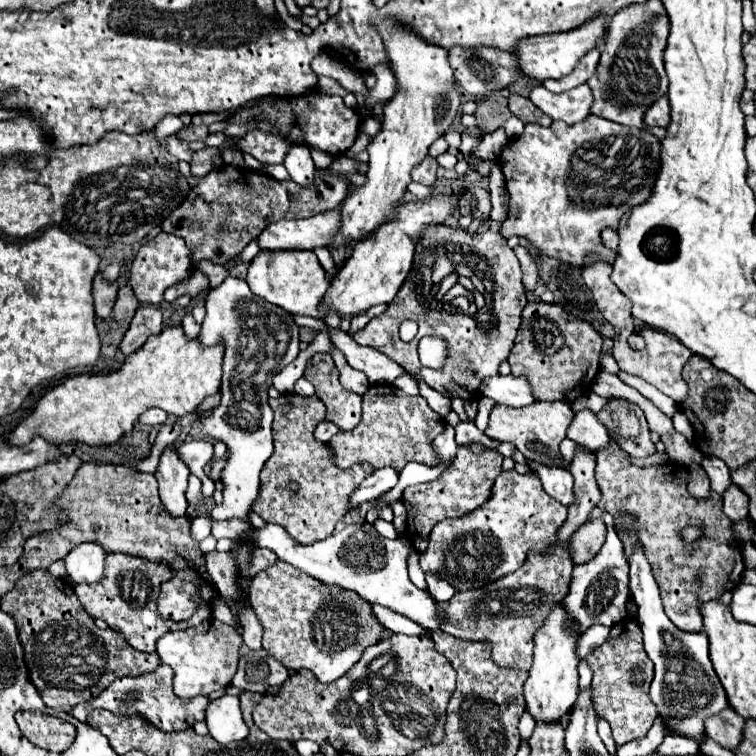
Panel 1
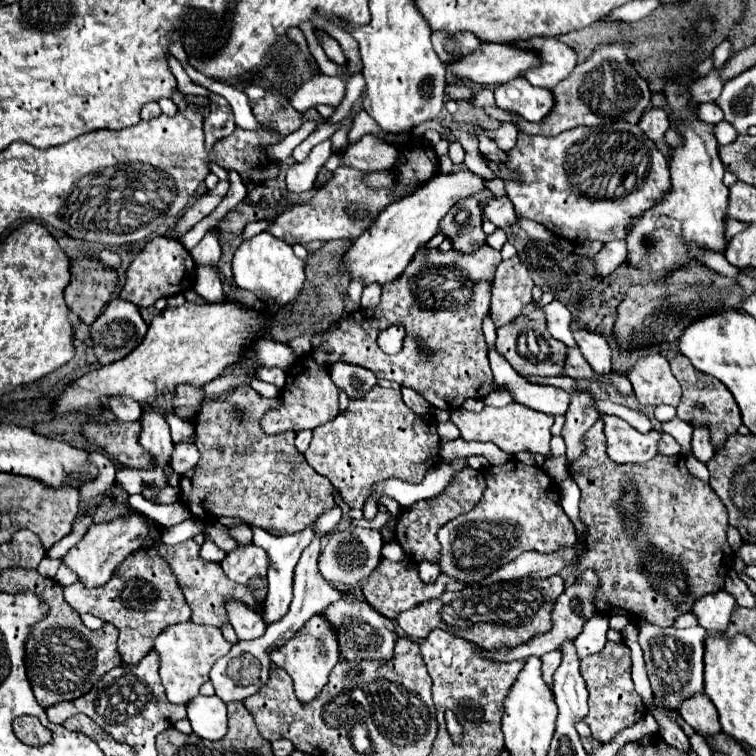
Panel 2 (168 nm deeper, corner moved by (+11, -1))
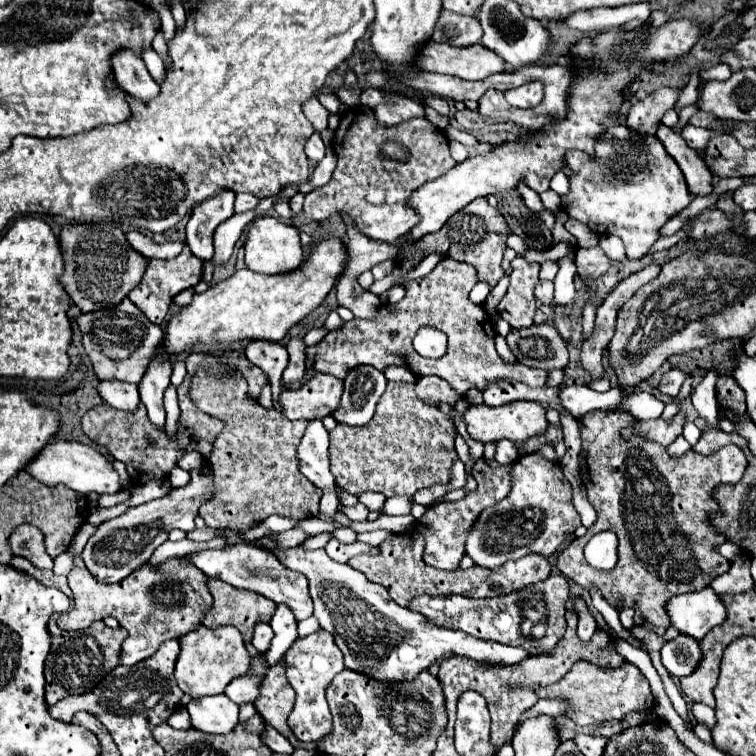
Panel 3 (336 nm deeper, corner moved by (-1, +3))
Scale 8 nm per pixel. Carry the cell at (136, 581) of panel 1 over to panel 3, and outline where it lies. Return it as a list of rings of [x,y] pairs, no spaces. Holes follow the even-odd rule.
[[[178,558],[166,560],[158,570],[144,564],[120,584],[100,584],[86,568],[72,568],[68,586],[72,590],[74,606],[66,614],[60,614],[56,624],[62,630],[78,632],[88,628],[94,620],[106,616],[116,618],[120,626],[128,630],[128,640],[122,642],[120,650],[120,664],[134,666],[144,658],[150,658],[162,642],[182,638],[202,624],[206,612],[212,608],[212,594],[208,592],[206,580],[208,578],[198,568],[192,568],[192,564],[184,564]]]

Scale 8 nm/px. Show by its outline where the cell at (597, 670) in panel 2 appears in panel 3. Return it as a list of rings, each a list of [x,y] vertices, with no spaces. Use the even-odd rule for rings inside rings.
[[[576,662],[574,668],[556,684],[538,686],[538,698],[556,698],[568,702],[566,716],[574,720],[578,726],[598,726],[606,720],[622,720],[628,712],[650,710],[654,706],[654,696],[650,692],[650,684],[644,674],[630,662],[620,668],[604,672],[588,662]]]

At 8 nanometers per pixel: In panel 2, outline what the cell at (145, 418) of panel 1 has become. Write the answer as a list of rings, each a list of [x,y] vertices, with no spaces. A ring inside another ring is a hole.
[[[112,398],[108,400],[108,408],[116,414],[118,420],[124,420],[124,422],[134,422],[142,418],[142,406],[128,398]]]

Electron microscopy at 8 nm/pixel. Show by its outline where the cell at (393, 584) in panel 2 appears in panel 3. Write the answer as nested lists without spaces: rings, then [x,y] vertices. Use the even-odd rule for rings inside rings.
[[[416,528],[410,532],[404,532],[404,534],[392,534],[384,542],[380,542],[380,546],[378,546],[380,552],[376,556],[360,554],[360,556],[350,558],[348,564],[352,568],[360,570],[370,582],[384,586],[388,590],[390,598],[400,606],[408,606],[408,600],[412,600],[412,596],[420,596],[420,594],[430,594],[430,596],[462,594],[462,596],[470,596],[470,598],[492,598],[492,596],[512,594],[526,586],[534,586],[540,580],[546,580],[550,574],[548,560],[544,556],[536,556],[536,554],[528,554],[524,558],[512,560],[508,564],[502,564],[496,570],[488,570],[488,568],[480,568],[480,566],[472,566],[468,570],[456,570],[456,572],[438,570],[438,568],[424,564],[424,560],[422,560],[424,546],[420,544],[420,540],[424,540],[424,534],[418,532]]]

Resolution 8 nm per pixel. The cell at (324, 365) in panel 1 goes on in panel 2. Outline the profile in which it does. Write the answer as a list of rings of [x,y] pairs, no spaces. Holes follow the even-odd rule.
[[[312,356],[298,358],[292,368],[288,370],[288,384],[282,392],[282,408],[272,410],[264,416],[262,428],[268,434],[282,434],[288,430],[300,432],[300,430],[314,430],[338,416],[338,388],[330,380],[330,370],[322,364],[318,364]]]

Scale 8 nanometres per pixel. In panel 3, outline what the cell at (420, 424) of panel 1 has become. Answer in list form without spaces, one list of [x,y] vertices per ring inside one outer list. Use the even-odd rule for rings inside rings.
[[[388,382],[384,396],[380,396],[376,404],[376,412],[370,424],[366,424],[364,428],[348,428],[346,424],[338,424],[330,432],[330,470],[336,478],[336,484],[356,496],[364,490],[382,492],[386,498],[396,494],[414,496],[422,488],[450,482],[452,464],[454,460],[458,460],[458,454],[454,450],[454,438],[456,428],[450,416],[440,412],[436,406],[418,400],[414,384]]]

